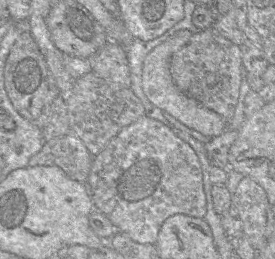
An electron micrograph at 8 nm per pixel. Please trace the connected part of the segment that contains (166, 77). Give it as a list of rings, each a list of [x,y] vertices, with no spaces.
[[[181,30],[149,52],[143,62],[142,89],[154,106],[167,112],[186,127],[213,138],[227,129],[227,122],[218,113],[181,92],[175,85],[170,73],[170,61],[173,54],[185,46],[192,35],[191,31]]]

